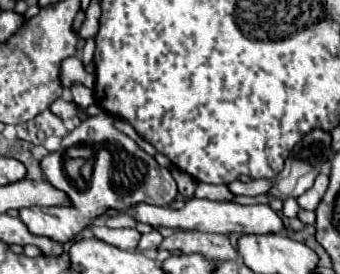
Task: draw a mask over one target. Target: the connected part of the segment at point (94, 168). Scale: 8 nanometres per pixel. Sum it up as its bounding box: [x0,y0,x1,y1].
[20,113,178,243]

